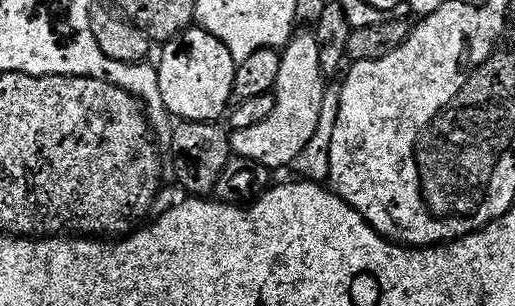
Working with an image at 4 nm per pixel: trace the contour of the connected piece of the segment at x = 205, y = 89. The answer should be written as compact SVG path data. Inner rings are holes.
M200 26L186 28L173 40L164 41L162 48L165 49L161 52L161 61L156 61L155 67L159 90L170 117L182 121L220 121L231 104L232 84L238 66L231 58L231 50Z

